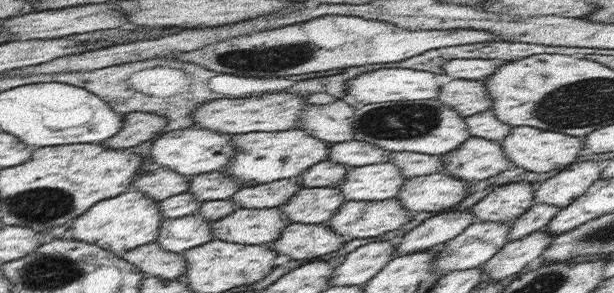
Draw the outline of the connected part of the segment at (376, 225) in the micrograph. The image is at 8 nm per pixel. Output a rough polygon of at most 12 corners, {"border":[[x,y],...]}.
{"border":[[397,197],[344,201],[327,225],[349,242],[412,217]]}

